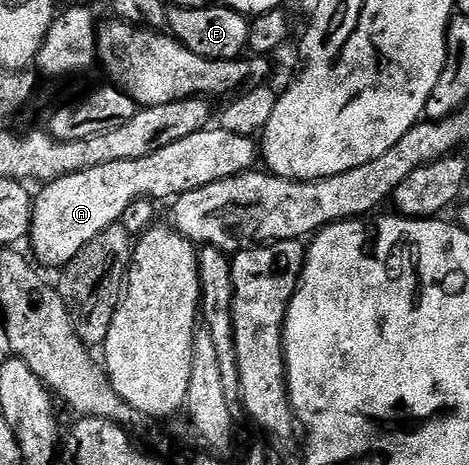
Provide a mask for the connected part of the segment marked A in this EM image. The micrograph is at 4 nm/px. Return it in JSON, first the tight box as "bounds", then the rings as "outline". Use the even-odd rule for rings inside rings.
{"bounds":[29,125,257,269],"outline":[[[218,125],[208,126],[202,131],[197,133],[189,133],[189,137],[181,137],[181,141],[173,141],[173,145],[165,145],[161,149],[157,149],[149,157],[137,157],[136,159],[109,161],[105,165],[93,165],[92,167],[86,167],[81,169],[79,173],[69,173],[68,175],[62,175],[60,179],[52,179],[44,182],[43,187],[34,196],[32,205],[32,221],[31,230],[29,234],[29,242],[31,241],[30,254],[34,256],[36,260],[40,259],[47,267],[59,267],[58,269],[66,268],[69,261],[73,261],[73,257],[77,257],[77,253],[81,253],[81,249],[85,249],[85,245],[89,245],[89,241],[93,241],[93,237],[97,237],[105,228],[116,226],[120,222],[119,219],[127,210],[131,207],[131,202],[134,199],[168,199],[168,201],[174,200],[176,197],[189,193],[190,191],[196,191],[201,189],[205,185],[209,185],[213,181],[221,181],[222,179],[228,179],[234,175],[241,175],[244,171],[252,170],[257,163],[257,143],[252,136],[242,135],[241,133],[229,133],[225,128]]]}

